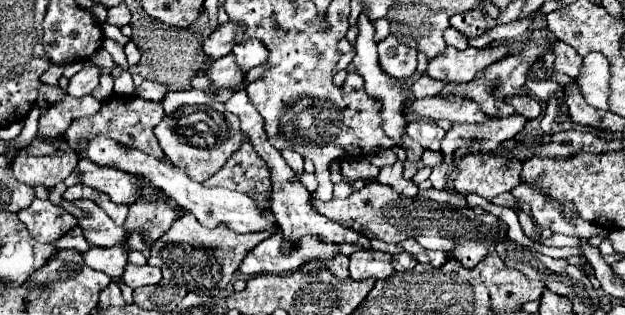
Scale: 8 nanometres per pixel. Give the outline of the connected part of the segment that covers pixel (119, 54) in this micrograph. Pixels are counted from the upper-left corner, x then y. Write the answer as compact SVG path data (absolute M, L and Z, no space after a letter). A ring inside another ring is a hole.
M104 39L102 46L107 50L118 66L123 70L129 69L130 66L127 63L124 48L121 45L112 39Z

